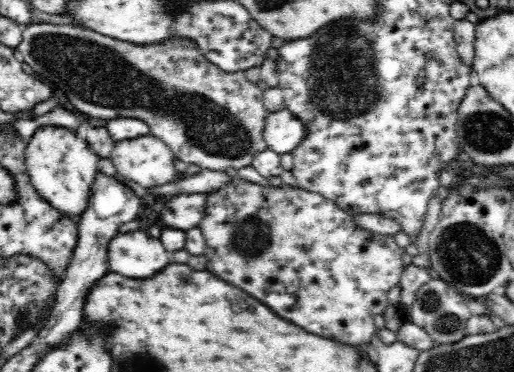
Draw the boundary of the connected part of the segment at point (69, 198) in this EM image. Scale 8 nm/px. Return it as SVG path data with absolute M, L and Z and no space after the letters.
M42 128L26 146L28 176L38 194L62 216L82 216L90 204L90 190L98 174L98 154L82 134L66 128Z

